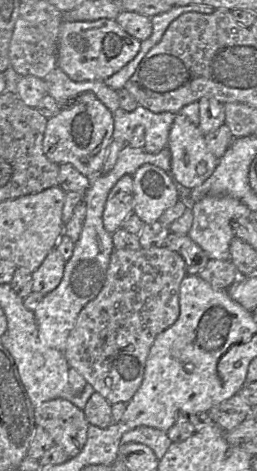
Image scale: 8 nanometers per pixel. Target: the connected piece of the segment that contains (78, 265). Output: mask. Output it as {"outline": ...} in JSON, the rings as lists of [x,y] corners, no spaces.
{"outline":[[[129,144],[124,145],[115,166],[108,173],[92,177],[90,186],[84,194],[86,216],[83,227],[78,240],[74,243],[73,253],[65,263],[63,277],[59,285],[45,294],[33,310],[40,339],[46,346],[64,351],[78,314],[101,291],[106,280],[110,257],[114,251],[112,234],[106,231],[103,225],[103,211],[108,194],[122,176],[133,175],[144,164],[155,165],[170,173],[170,150],[166,147],[158,153],[148,153],[144,148],[134,149]]]}

